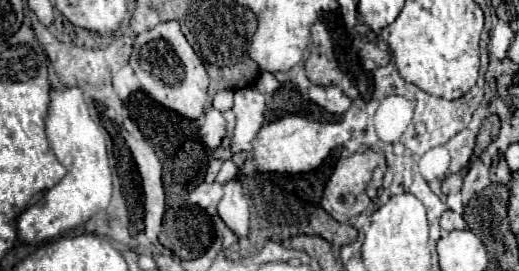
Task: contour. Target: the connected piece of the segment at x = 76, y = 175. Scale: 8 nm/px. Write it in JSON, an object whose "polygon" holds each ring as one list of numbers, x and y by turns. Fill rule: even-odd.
{"polygon":[[51,86,49,94,51,96,45,118,45,132,57,160,67,168,67,174,59,184,45,192,45,198,39,204,29,206,17,218,19,238,29,244,39,244,87,222,93,214,107,208,111,200,111,168,103,128,93,122,89,106,83,100,83,92,77,86]]}

